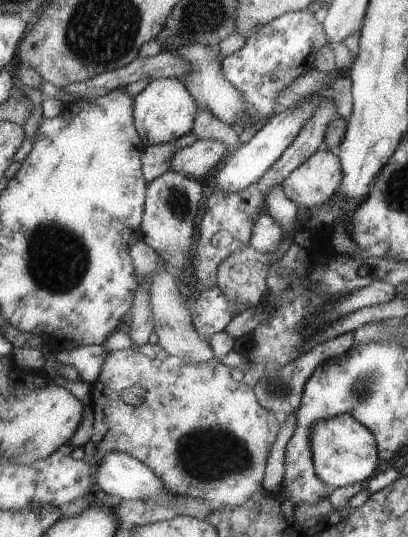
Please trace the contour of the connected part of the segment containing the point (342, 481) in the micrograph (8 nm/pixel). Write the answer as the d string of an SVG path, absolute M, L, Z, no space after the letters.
M338 415L314 425L313 457L318 477L332 490L367 483L383 468L381 452L373 431L352 415Z

